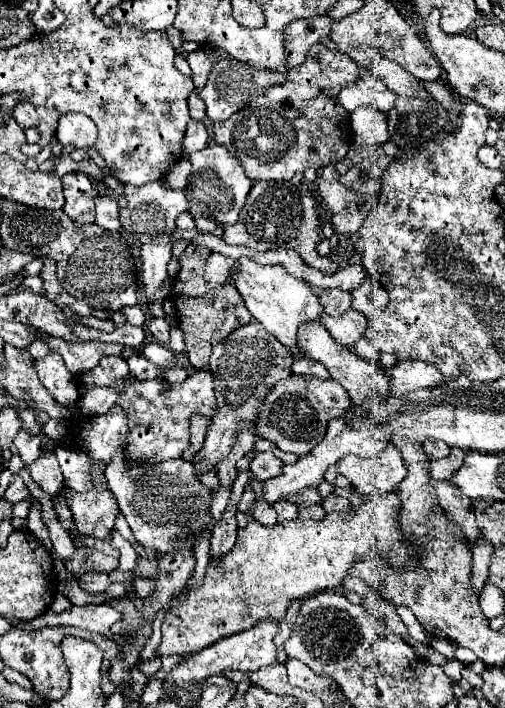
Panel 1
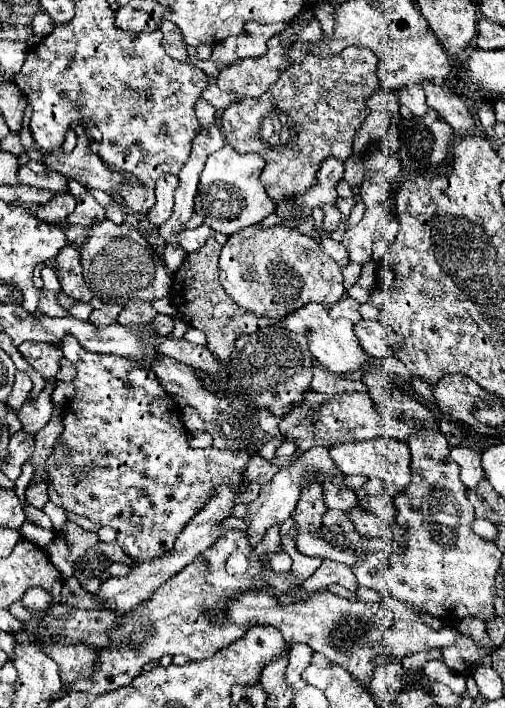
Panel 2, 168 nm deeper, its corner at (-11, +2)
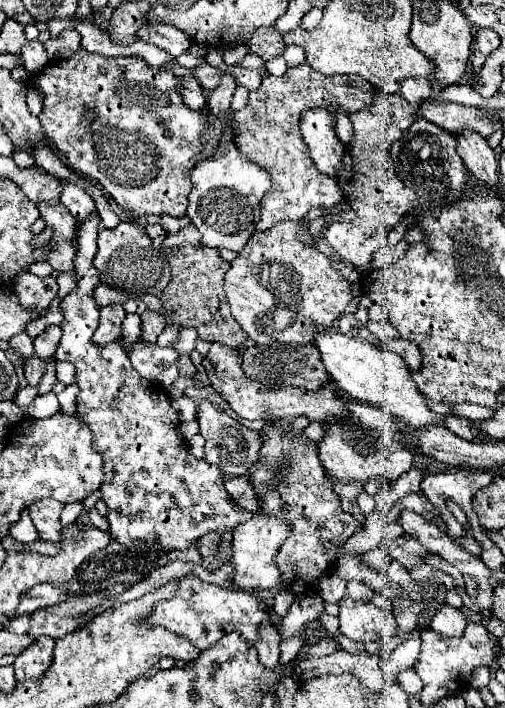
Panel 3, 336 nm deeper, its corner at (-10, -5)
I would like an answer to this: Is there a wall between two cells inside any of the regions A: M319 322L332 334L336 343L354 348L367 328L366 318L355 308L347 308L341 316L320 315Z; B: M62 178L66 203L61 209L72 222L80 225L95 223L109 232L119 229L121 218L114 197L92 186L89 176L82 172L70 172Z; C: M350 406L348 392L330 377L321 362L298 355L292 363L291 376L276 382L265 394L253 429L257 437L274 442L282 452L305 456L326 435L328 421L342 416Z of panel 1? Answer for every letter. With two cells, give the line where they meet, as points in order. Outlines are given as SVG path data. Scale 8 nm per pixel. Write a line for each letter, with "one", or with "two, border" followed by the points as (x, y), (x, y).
A: one
B: two, border (109, 196), (101, 194), (95, 198), (95, 222)
C: two, border (291, 373), (311, 375), (330, 378)

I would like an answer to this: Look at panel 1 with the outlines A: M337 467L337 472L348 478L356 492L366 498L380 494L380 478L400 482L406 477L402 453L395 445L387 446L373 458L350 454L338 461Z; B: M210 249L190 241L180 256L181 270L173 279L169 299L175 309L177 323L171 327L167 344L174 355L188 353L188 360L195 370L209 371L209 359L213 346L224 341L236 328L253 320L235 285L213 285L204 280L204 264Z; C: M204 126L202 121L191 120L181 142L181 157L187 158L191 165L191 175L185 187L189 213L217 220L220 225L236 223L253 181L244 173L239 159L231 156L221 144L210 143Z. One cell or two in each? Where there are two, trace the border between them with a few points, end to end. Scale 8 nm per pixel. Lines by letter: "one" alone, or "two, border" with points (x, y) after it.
A: one
B: two, border (177, 323), (176, 325), (184, 336), (186, 351)
C: two, border (210, 143), (202, 149), (190, 153), (187, 156), (188, 158)

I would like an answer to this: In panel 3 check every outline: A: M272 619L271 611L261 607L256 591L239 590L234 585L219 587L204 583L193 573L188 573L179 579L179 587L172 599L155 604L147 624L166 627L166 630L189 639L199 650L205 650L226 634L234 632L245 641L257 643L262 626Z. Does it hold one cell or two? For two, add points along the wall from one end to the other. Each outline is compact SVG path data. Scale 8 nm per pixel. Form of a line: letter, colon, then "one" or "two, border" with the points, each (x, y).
A: one

